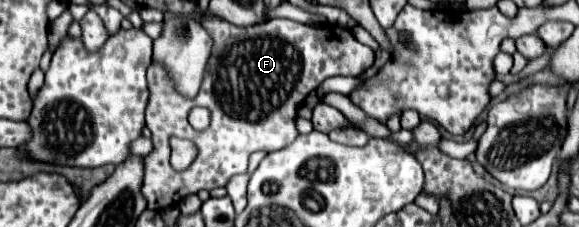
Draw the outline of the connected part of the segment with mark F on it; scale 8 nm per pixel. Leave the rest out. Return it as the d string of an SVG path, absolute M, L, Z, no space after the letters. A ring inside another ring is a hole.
M212 18L202 22L208 28L214 48L206 64L206 74L196 98L184 98L176 92L174 84L168 80L154 80L152 70L166 70L162 62L152 62L148 68L148 88L150 88L150 108L145 112L146 127L152 128L154 152L144 158L144 180L142 196L148 202L148 210L162 210L166 206L178 204L184 196L196 194L200 190L212 190L224 186L232 176L248 172L248 156L256 150L282 150L298 138L296 128L296 110L306 100L306 96L316 90L330 76L360 76L374 64L374 52L360 44L354 34L340 26L308 26L294 20L274 18L250 28L238 28L224 20ZM194 106L208 106L212 112L212 122L208 130L194 130L188 124L188 112ZM170 136L192 140L198 146L198 158L184 172L174 172L170 166Z

